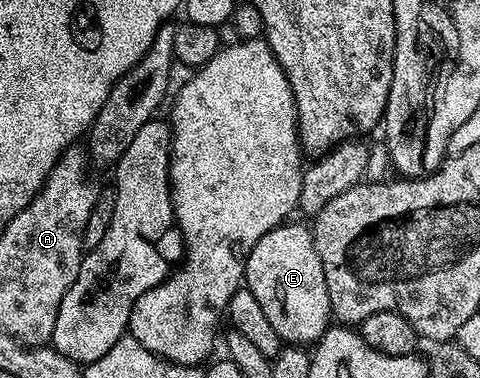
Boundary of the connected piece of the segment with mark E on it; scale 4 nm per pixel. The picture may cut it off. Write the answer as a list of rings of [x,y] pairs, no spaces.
[[[291,222],[274,227],[269,233],[265,233],[265,237],[261,237],[261,241],[257,241],[257,245],[253,245],[247,258],[245,287],[253,293],[253,297],[257,297],[265,317],[269,317],[273,329],[277,329],[284,344],[314,345],[333,323],[329,289],[325,285],[325,269],[321,265],[321,257],[317,257],[312,228]]]

